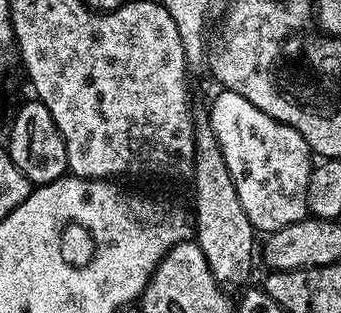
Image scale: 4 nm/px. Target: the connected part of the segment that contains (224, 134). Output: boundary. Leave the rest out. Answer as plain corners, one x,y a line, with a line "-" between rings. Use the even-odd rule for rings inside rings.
220,89
218,93
211,102
211,110
209,109
211,127
217,136
221,156
225,156
225,168
229,168
229,176
233,176
237,197
241,199
241,208
245,208
245,216
249,216
249,220
259,232
280,230
308,217
307,189
313,155
301,132
289,128
289,124
273,120
273,116
261,112
261,108
249,104
245,96
237,96
237,92

